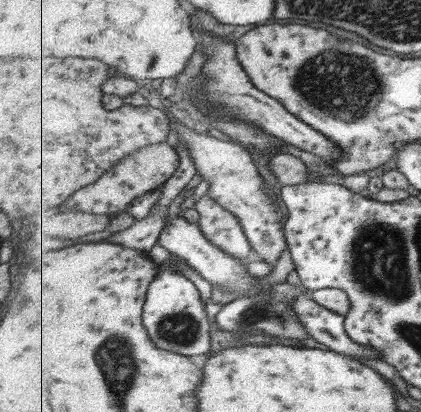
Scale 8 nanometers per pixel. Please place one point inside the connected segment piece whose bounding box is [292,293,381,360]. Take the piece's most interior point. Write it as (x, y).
(326, 327)

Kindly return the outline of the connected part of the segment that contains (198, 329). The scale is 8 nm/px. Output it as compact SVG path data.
M160 270L150 284L144 306L143 322L155 345L185 356L206 354L211 350L211 324L197 286L181 274Z

